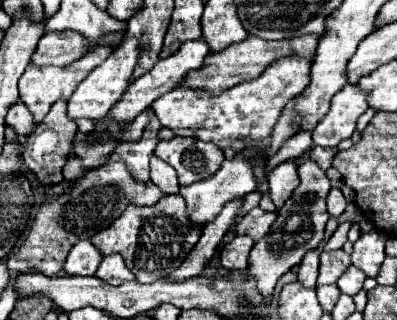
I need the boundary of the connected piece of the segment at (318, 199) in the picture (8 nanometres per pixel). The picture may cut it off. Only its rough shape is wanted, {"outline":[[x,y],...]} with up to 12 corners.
{"outline":[[310,159],[300,187],[254,245],[248,275],[264,303],[324,239],[330,179]]}

